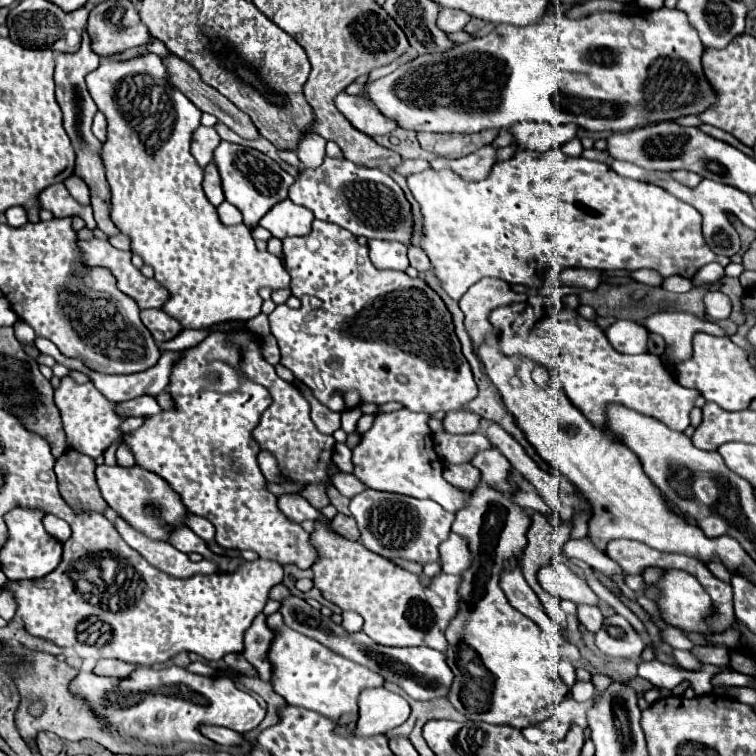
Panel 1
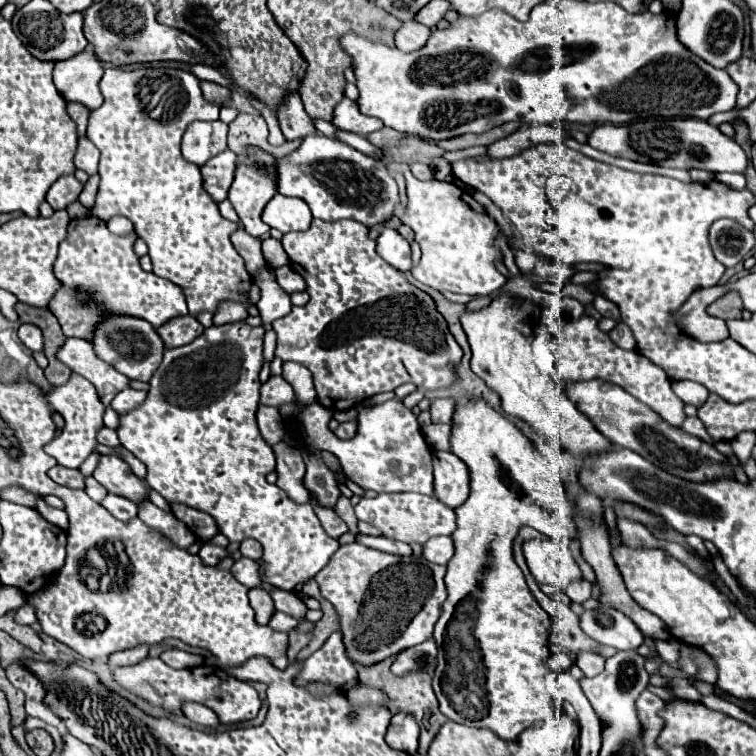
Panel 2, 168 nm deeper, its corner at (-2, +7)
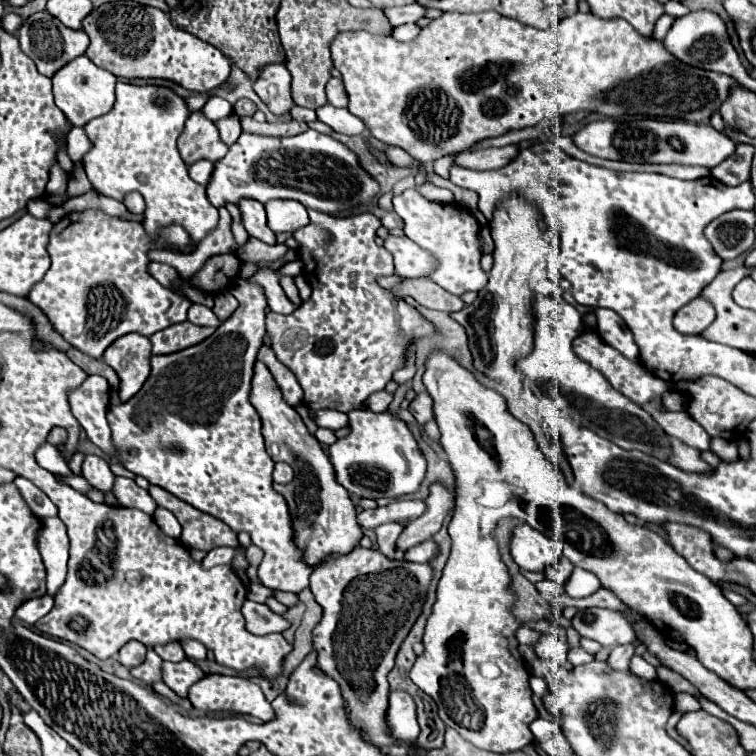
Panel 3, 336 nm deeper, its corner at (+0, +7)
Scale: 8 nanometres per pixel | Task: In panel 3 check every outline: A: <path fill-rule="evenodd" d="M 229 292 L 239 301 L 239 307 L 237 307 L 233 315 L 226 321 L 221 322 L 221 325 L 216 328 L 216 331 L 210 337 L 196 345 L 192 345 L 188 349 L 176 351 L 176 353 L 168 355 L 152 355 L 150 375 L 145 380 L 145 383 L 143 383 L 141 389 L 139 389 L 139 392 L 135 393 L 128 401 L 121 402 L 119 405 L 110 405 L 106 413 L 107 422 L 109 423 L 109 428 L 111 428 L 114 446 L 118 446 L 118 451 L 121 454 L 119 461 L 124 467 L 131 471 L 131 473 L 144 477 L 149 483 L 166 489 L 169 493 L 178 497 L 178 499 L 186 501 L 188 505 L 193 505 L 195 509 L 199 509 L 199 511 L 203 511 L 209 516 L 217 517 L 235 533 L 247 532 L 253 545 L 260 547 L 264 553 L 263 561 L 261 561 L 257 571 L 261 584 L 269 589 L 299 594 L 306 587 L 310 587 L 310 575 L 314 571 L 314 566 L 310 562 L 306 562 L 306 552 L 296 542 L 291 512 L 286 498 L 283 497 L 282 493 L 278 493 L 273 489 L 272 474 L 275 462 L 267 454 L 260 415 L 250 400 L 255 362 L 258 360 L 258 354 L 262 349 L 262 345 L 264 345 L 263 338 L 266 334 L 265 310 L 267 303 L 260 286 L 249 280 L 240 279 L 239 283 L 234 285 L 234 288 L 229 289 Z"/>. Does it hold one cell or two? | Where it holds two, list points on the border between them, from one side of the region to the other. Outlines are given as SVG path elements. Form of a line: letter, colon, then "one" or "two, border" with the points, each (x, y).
A: one

